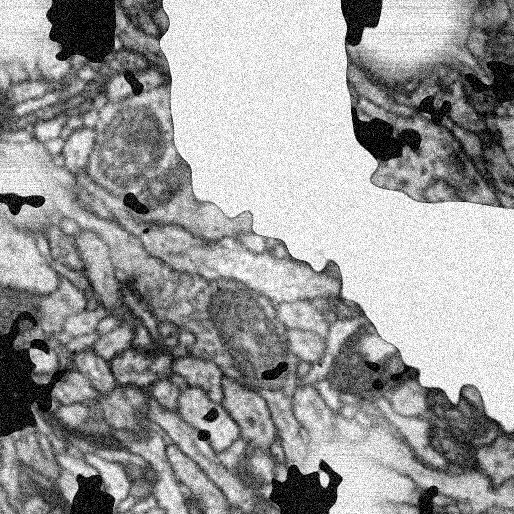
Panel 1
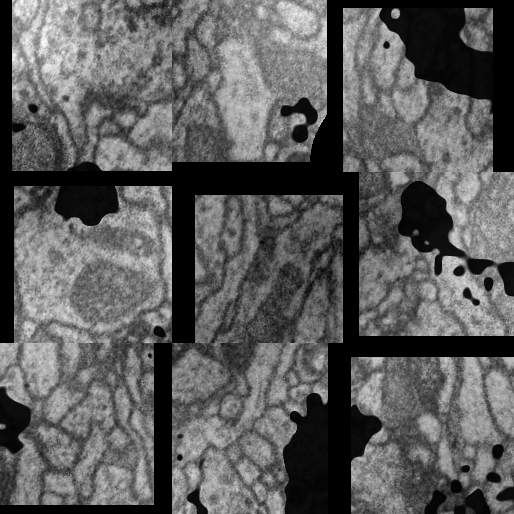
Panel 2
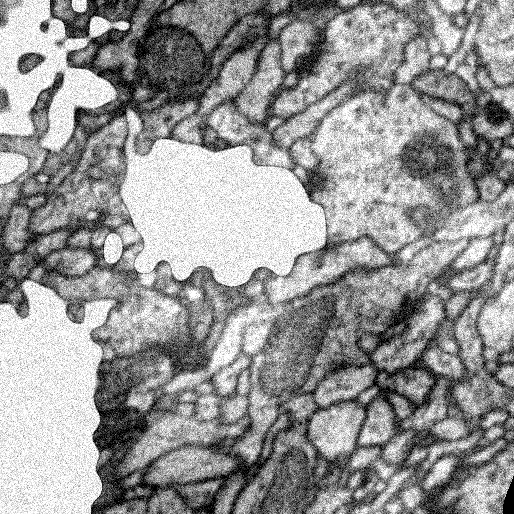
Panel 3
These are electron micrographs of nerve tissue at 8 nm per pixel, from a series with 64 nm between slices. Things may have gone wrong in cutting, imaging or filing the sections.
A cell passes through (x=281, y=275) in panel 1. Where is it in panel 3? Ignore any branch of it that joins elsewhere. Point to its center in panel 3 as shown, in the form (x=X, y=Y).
(x=317, y=266)

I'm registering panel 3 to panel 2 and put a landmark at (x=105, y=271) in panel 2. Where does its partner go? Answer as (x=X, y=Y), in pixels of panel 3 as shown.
(x=411, y=172)

